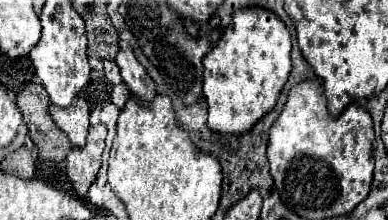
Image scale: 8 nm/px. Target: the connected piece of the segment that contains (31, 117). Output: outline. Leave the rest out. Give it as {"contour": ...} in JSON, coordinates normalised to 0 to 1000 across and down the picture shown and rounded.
{"contour":[[[67,382],[41,436],[41,473],[62,527],[62,564],[72,573],[72,609],[93,655],[103,709],[113,727],[160,736],[180,691],[186,655],[175,618],[139,564],[124,527],[129,445],[103,382]]]}

